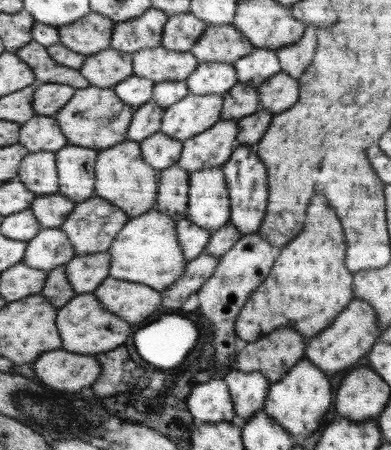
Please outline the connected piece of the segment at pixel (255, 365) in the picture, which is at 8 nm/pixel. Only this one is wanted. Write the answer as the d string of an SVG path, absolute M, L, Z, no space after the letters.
M276 328L260 340L247 343L236 359L233 367L242 372L262 372L268 380L278 383L296 364L306 357L306 340L300 334L286 328Z

